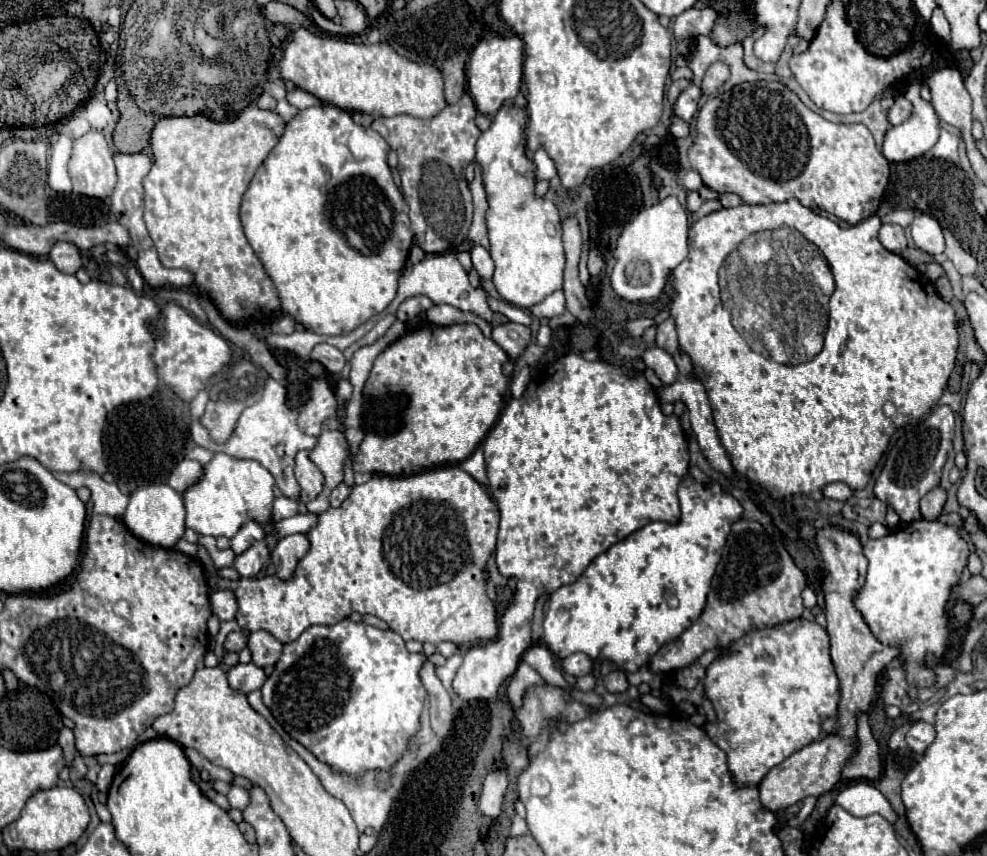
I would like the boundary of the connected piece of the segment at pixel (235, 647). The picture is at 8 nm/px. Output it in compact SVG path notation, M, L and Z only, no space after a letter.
M231 632L227 636L227 640L223 642L223 648L227 652L241 652L245 646L247 646L247 638L245 638L243 632Z

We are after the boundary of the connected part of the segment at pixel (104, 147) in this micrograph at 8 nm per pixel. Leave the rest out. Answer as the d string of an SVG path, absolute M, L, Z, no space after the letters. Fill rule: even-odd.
M97 130L73 140L73 154L69 158L73 192L91 198L107 198L117 182L113 154L105 136Z

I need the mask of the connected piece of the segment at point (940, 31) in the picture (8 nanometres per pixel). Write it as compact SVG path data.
M935 8L933 16L931 16L931 28L933 28L933 32L935 32L941 40L949 42L949 24L947 24L947 20L945 20L945 16L943 16L943 12L941 12L939 8Z

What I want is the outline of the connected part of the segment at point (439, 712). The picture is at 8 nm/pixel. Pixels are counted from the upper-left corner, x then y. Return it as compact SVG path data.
M425 662L423 670L421 670L421 680L425 690L429 692L429 714L431 714L431 726L435 730L437 736L445 738L449 734L449 728L453 724L453 706L451 706L451 698L447 694L447 690L441 686L437 674L435 674L435 666L431 662Z

